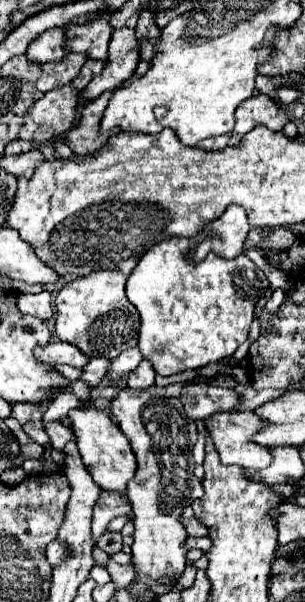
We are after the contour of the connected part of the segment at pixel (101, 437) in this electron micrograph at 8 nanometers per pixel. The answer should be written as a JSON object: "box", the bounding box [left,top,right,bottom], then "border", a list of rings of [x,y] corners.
{"box":[68,407,136,491],"border":[[[78,407],[68,413],[74,425],[74,433],[78,437],[78,449],[82,455],[82,461],[92,475],[92,479],[102,485],[104,491],[126,491],[128,479],[136,473],[136,457],[132,453],[132,447],[126,439],[126,435],[120,431],[120,427],[112,421],[112,417],[96,407]]]}

